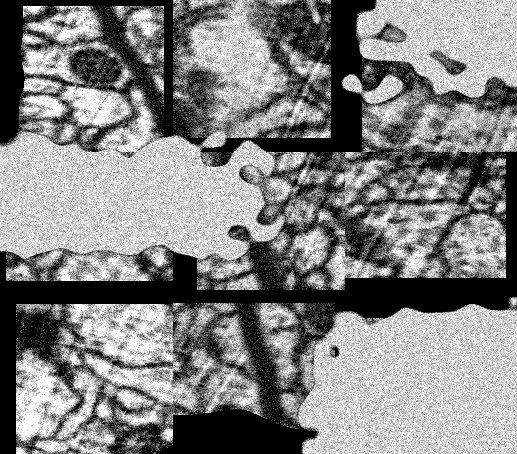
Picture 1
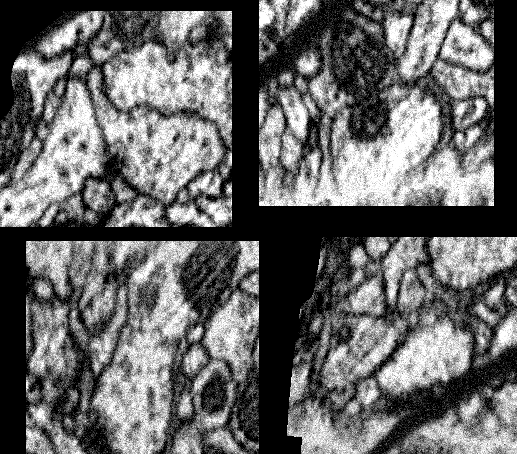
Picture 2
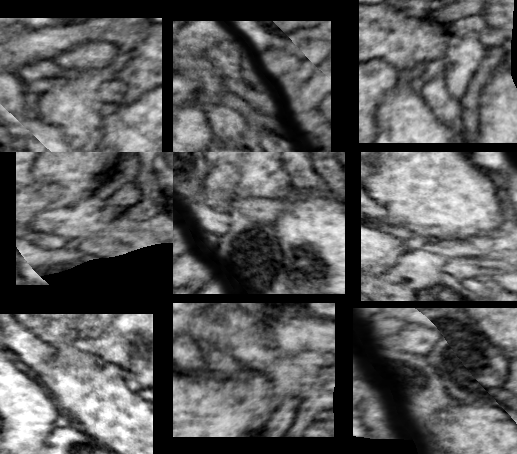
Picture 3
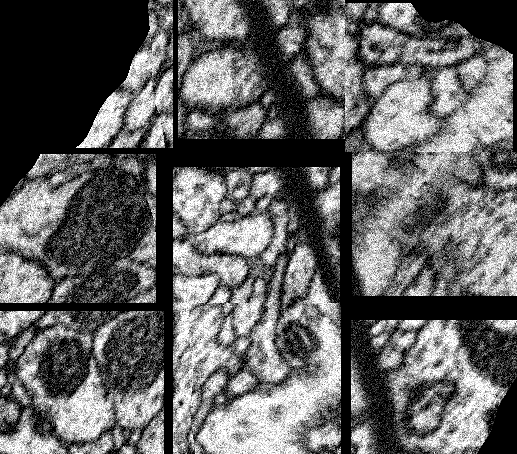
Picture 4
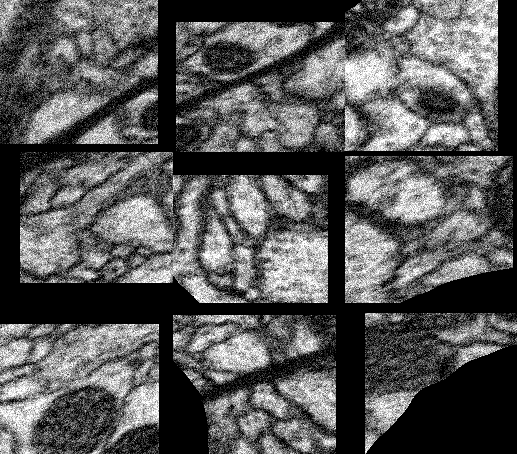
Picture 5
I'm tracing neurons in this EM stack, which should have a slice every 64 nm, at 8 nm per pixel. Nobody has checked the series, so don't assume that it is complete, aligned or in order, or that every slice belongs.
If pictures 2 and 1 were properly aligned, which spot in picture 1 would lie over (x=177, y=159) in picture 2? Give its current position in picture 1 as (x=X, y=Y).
(x=493, y=253)

